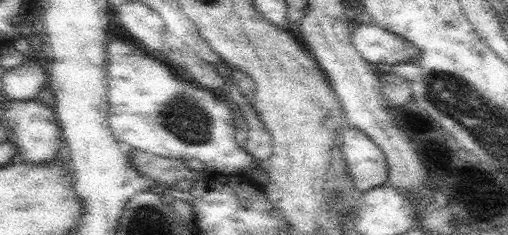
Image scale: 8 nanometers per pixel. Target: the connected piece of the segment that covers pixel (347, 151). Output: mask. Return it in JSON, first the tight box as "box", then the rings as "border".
{"box":[341,127,388,196],"border":[[[357,127],[341,133],[342,153],[358,196],[388,182],[386,156],[372,137]]]}

